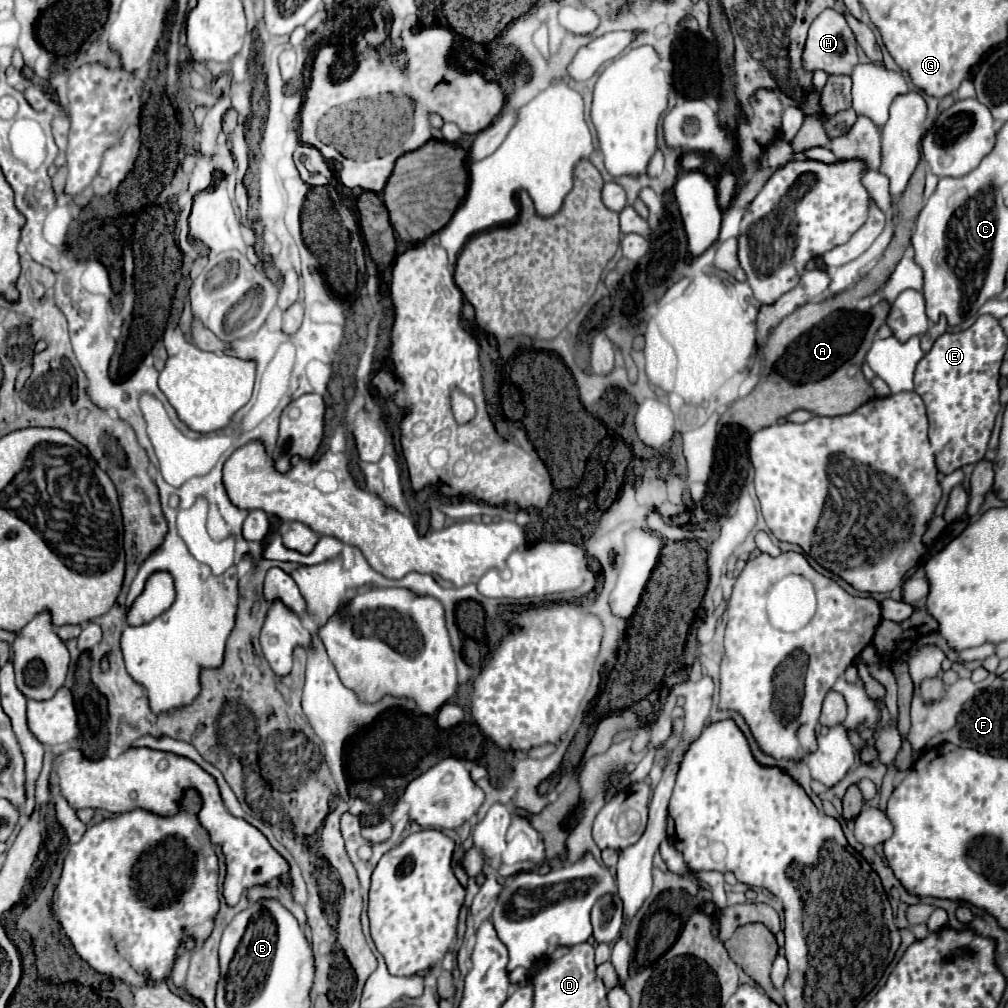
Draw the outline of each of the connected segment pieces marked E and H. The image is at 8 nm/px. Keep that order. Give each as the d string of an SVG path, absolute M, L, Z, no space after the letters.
M978 320L968 330L942 334L920 360L914 390L924 400L930 420L930 444L940 474L976 464L984 458L988 440L1000 412L1000 364L1006 352L1006 334L1000 322Z
M826 8L810 26L806 48L804 48L804 66L806 70L826 70L828 74L852 74L852 68L858 64L856 54L856 38L850 26L846 24L846 18L832 8Z

